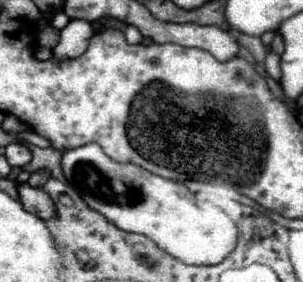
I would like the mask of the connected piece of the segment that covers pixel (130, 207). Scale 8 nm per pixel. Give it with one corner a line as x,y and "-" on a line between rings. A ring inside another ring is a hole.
97,143
65,151
61,165
67,181
89,207
101,211
123,231
147,235
163,251
169,251
169,255
183,263
217,265
237,247
239,229
229,215
207,201
195,201
193,193
183,183
161,179
131,163
117,163
109,159

